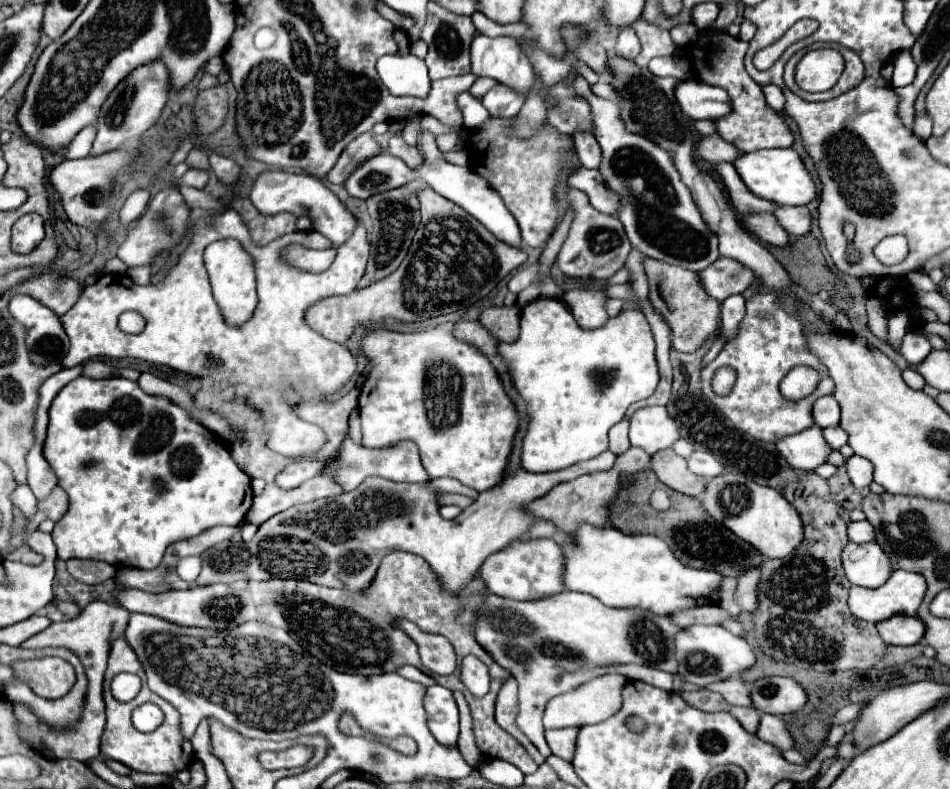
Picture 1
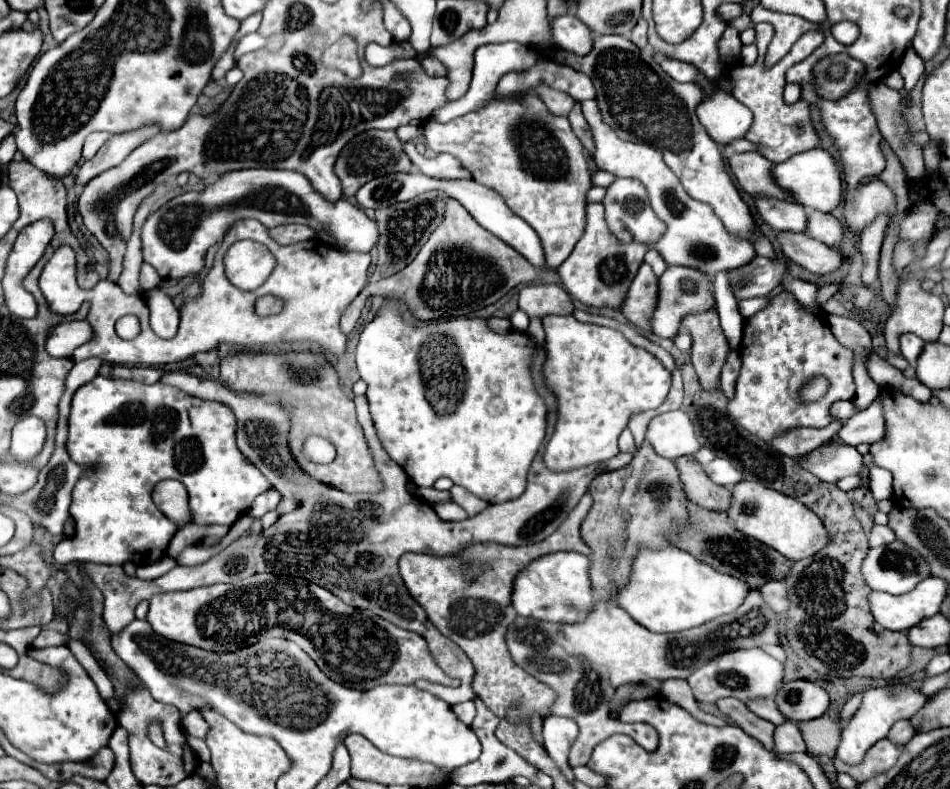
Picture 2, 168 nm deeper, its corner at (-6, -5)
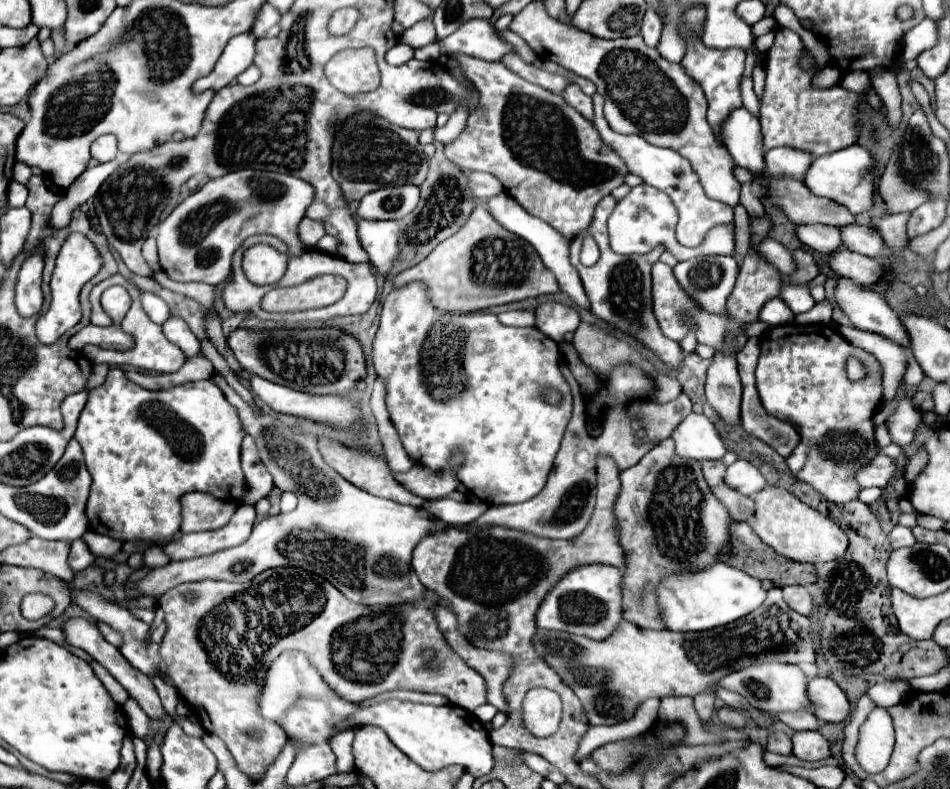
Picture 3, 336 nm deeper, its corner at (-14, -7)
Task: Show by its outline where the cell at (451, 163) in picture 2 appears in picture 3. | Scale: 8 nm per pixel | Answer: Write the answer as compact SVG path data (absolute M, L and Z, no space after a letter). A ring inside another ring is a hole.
M465 171L465 177L469 179L469 187L477 199L485 201L487 197L495 197L495 195L505 191L501 181L497 181L493 175L477 173L477 171Z

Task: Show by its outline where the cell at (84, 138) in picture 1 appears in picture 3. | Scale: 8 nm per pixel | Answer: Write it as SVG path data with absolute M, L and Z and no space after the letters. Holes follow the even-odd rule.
M101 135L91 145L91 155L99 163L107 163L117 155L117 137L115 135Z

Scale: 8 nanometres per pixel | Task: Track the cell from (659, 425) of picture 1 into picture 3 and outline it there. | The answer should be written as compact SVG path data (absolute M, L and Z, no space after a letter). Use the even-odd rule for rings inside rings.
M691 413L671 435L681 457L691 457L697 461L703 459L723 459L727 453L725 443L721 441L715 425L709 417Z

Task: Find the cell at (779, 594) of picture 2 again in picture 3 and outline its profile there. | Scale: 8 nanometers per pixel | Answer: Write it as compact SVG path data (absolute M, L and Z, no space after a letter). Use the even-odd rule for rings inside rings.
M785 587L783 595L785 595L787 605L791 605L793 611L797 611L801 615L807 615L807 617L811 615L811 611L813 611L813 597L811 597L807 587Z

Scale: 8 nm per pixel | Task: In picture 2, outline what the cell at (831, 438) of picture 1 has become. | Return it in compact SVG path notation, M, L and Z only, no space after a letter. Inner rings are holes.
M875 399L867 411L861 411L853 415L843 429L837 433L839 439L847 445L859 445L859 443L875 443L883 439L885 423L883 423L883 413L879 407L879 399Z

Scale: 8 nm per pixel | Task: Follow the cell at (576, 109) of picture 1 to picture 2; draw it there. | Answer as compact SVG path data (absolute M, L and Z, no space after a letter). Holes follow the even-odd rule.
M539 85L537 87L537 93L541 97L541 101L547 105L547 109L553 113L553 115L559 115L559 117L567 117L569 111L573 109L575 105L575 99L567 93L559 93L555 89L549 89L549 87L543 87Z

